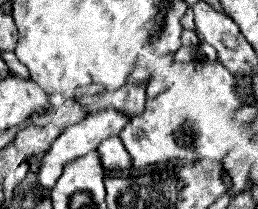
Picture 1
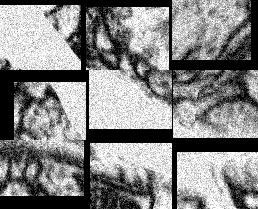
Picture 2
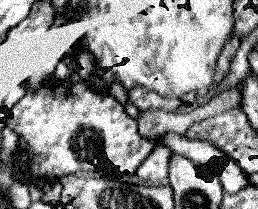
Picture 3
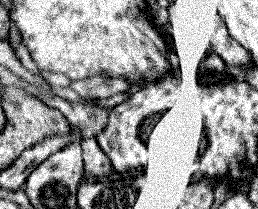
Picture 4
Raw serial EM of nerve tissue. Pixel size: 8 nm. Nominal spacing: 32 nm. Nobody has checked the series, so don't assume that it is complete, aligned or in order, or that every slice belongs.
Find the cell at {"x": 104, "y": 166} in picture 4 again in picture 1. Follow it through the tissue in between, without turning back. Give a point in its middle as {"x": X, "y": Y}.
{"x": 115, "y": 158}

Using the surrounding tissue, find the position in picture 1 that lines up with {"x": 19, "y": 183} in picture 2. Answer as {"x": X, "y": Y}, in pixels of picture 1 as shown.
{"x": 239, "y": 191}

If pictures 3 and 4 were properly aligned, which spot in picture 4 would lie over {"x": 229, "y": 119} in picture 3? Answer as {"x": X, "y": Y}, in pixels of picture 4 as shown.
{"x": 23, "y": 105}

